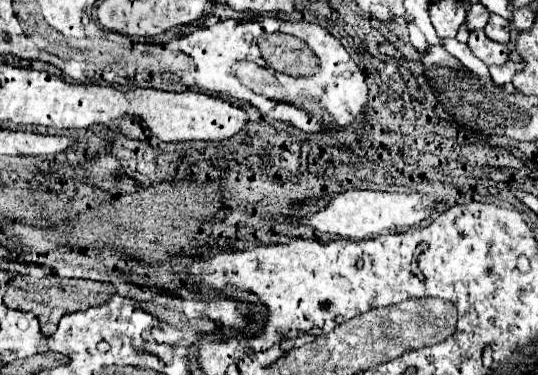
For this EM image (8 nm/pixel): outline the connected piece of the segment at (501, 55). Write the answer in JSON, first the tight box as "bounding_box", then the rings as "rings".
{"bounding_box":[469,31,509,65],"rings":[[[473,31],[469,35],[469,49],[473,51],[475,57],[479,57],[485,65],[501,65],[509,59],[509,49],[503,43],[493,43],[485,35],[485,31]]]}

